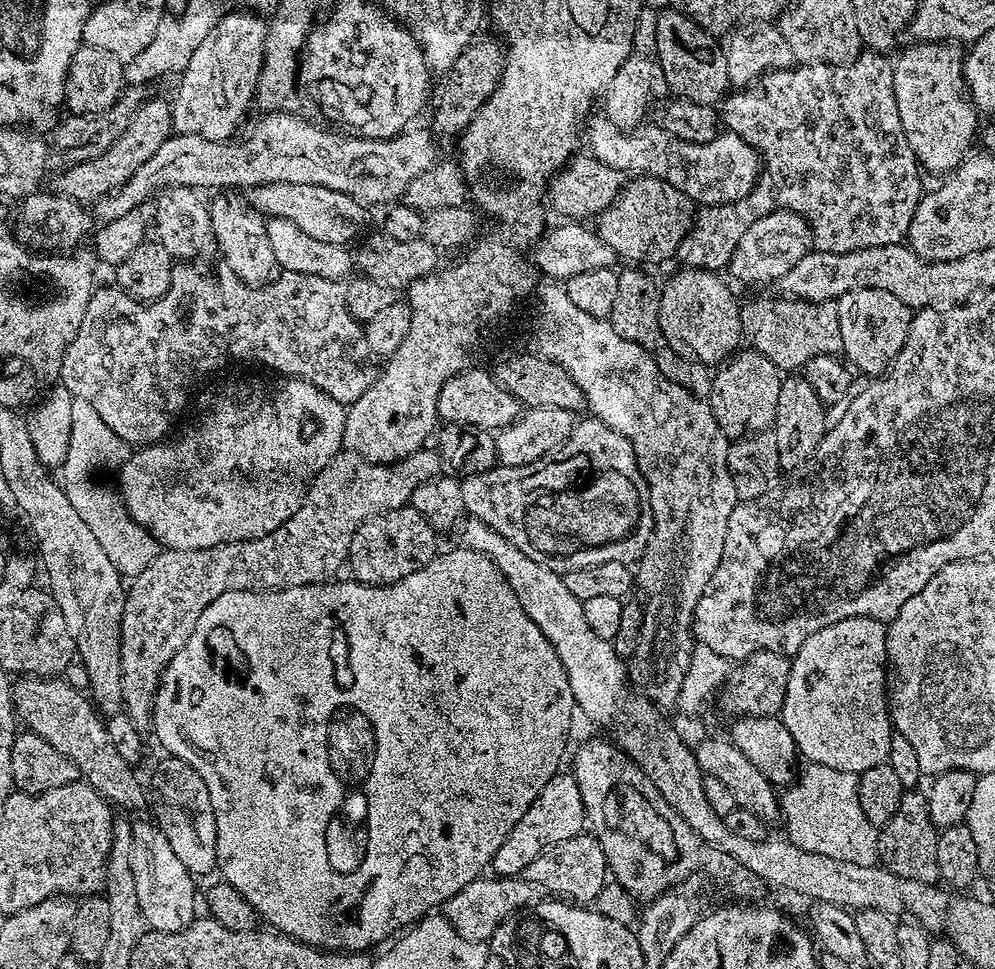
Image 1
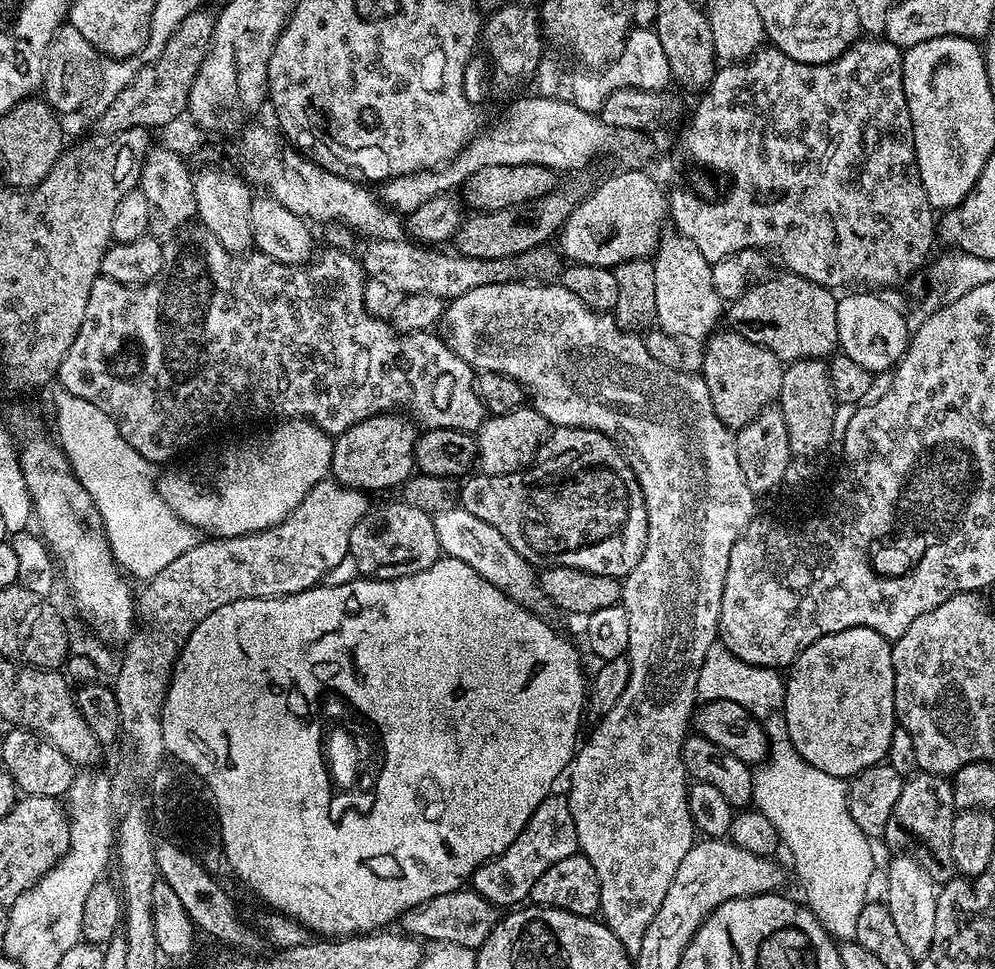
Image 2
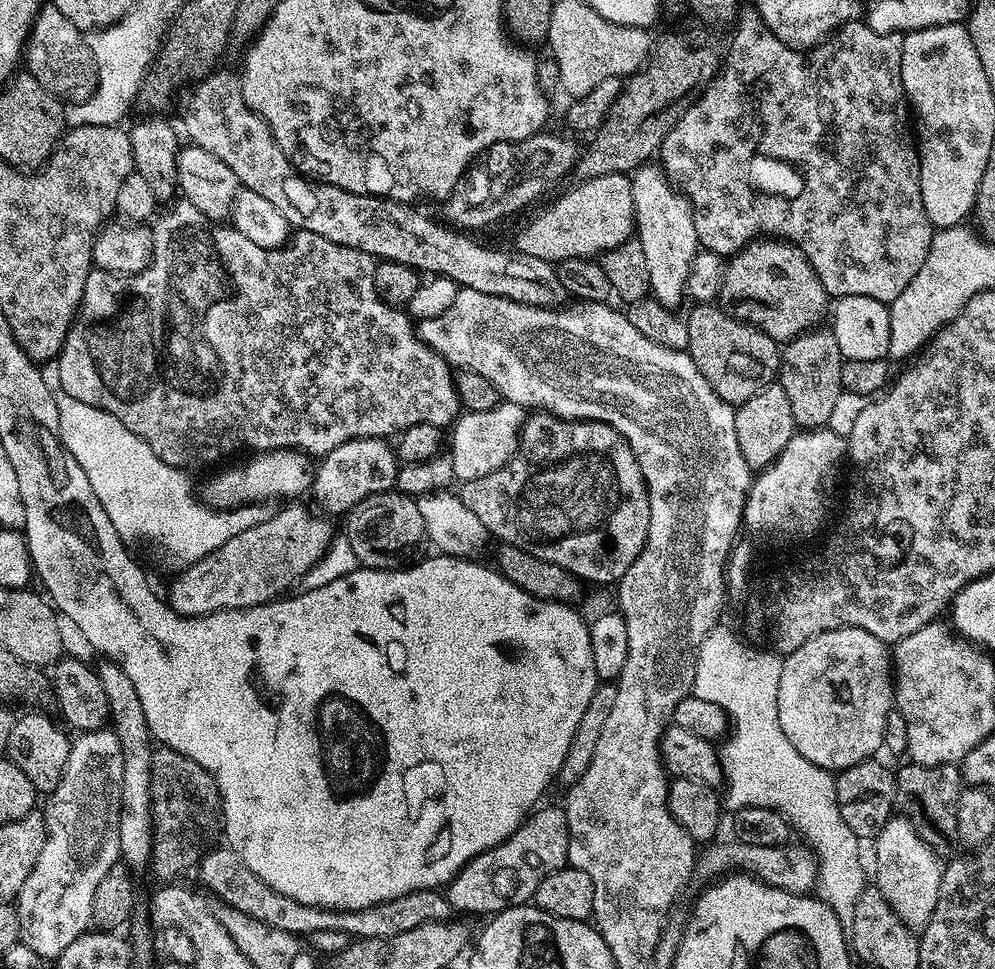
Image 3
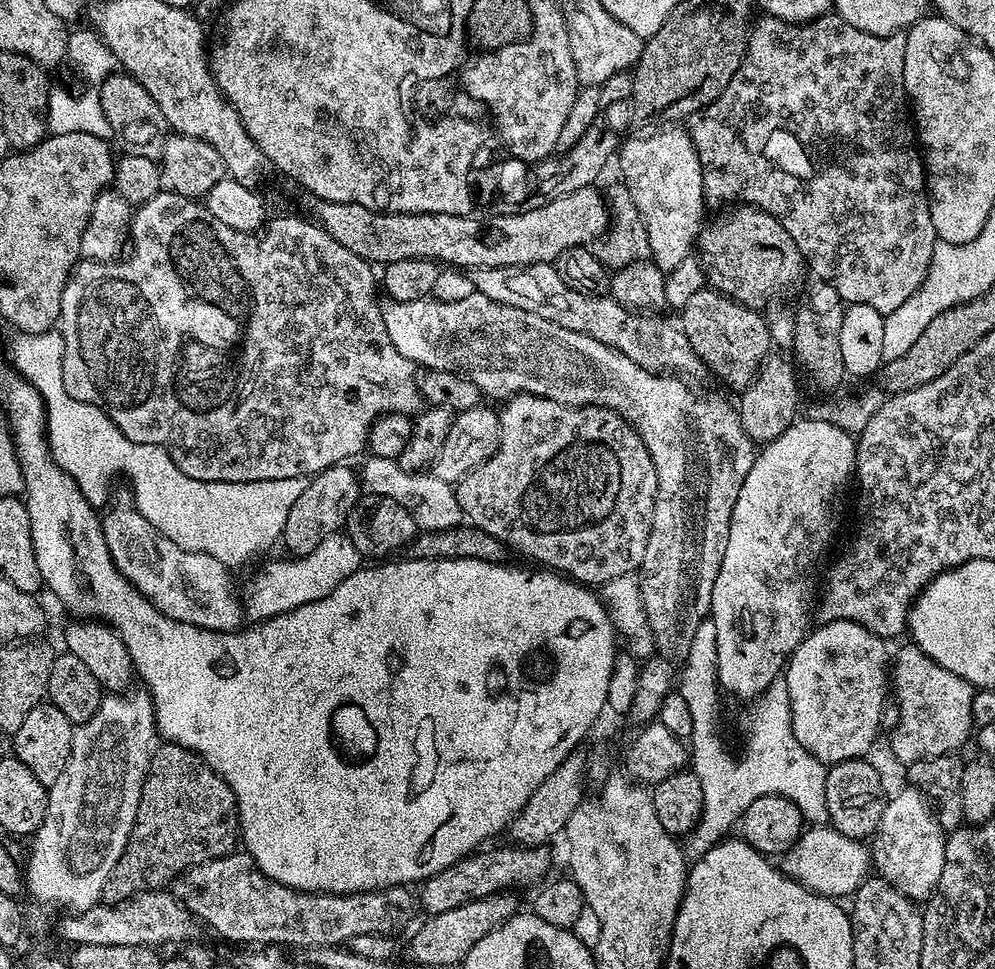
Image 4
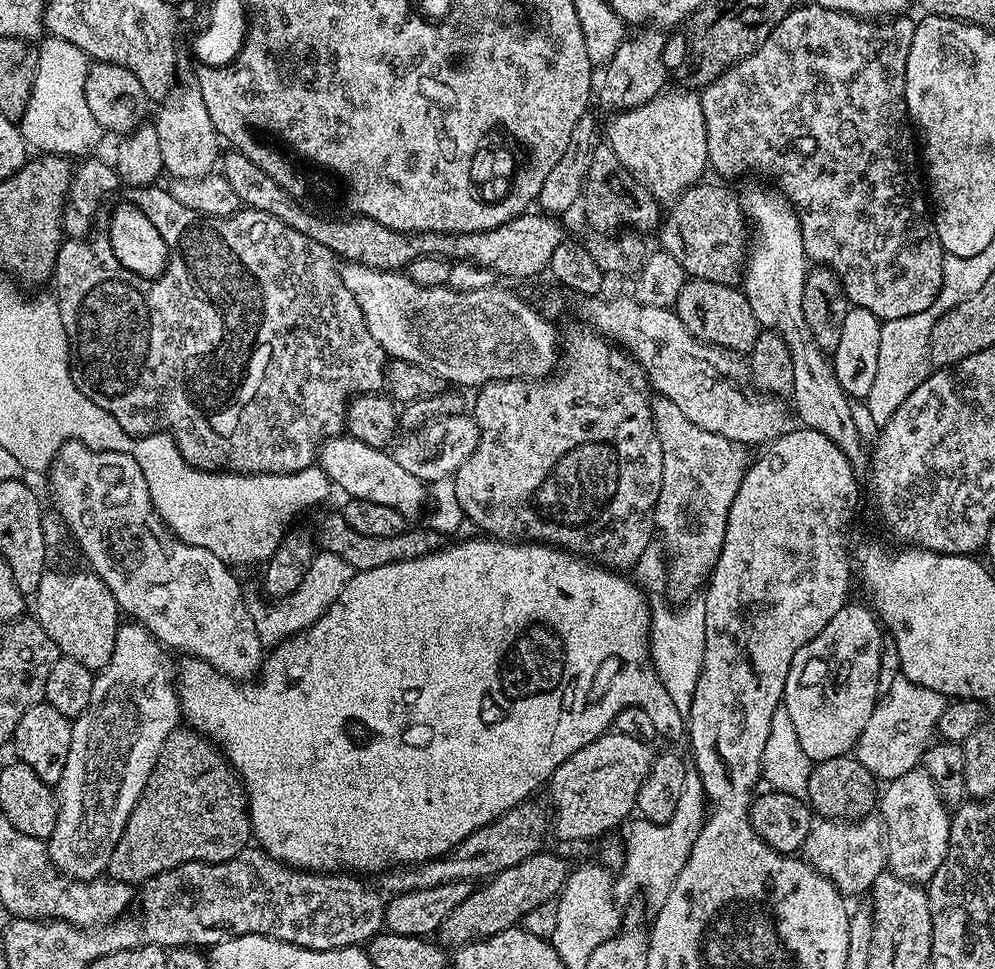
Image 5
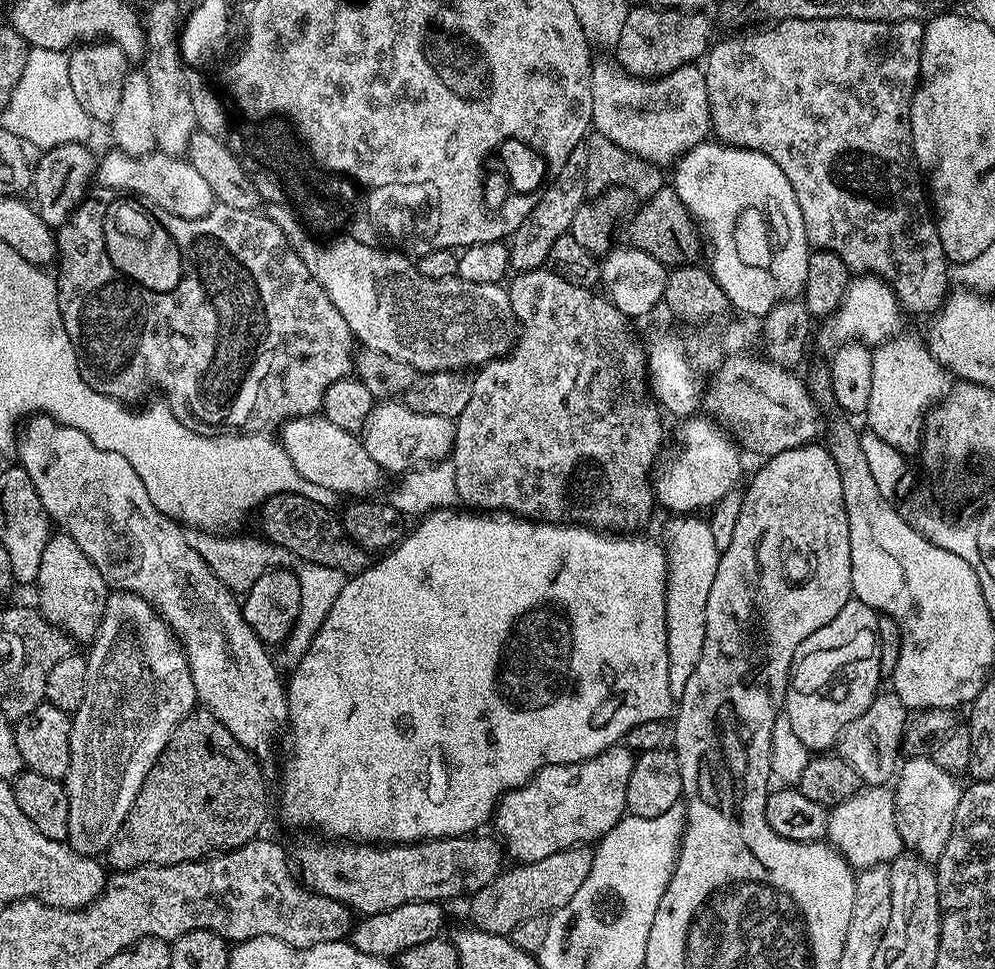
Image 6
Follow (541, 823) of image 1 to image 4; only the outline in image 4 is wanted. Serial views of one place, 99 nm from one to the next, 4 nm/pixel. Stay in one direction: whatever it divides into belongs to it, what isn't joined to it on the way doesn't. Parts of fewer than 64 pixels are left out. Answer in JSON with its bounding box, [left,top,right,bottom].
[419,846,549,916]

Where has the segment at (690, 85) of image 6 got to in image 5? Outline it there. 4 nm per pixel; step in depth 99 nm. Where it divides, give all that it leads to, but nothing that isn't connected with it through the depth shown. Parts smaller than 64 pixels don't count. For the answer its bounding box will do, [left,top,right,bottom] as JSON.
[607,88,709,202]

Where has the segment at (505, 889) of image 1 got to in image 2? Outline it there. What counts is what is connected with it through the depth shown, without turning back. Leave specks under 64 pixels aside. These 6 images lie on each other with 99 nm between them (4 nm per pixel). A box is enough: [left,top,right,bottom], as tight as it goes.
[398,890,498,950]

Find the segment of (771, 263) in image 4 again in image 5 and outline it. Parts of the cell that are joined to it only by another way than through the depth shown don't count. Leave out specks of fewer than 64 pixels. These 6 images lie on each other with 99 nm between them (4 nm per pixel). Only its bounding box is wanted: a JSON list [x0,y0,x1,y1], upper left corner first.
[658,183,750,285]

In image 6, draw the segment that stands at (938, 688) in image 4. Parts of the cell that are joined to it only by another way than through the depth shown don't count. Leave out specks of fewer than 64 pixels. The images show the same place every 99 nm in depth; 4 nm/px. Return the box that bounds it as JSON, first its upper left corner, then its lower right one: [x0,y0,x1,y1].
[838,694,906,785]

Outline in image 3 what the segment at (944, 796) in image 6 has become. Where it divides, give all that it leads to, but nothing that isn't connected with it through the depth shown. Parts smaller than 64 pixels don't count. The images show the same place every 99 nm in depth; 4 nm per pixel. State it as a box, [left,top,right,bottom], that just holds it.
[874,818,942,930]

